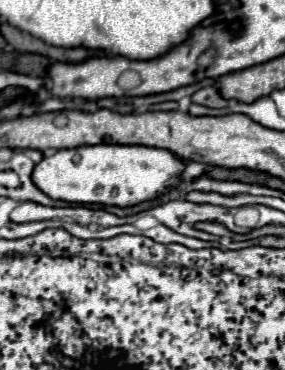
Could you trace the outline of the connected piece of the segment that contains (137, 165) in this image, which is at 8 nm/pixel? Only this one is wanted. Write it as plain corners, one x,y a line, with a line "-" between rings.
96,144
78,146
70,150
58,150
44,156
32,170
32,182
50,198
69,204
116,204
132,206
144,200
152,200
178,182
184,168
182,160
176,160
172,152
148,146
118,146

